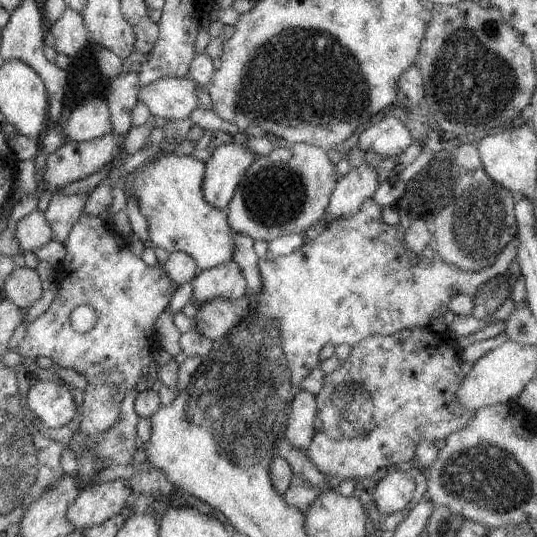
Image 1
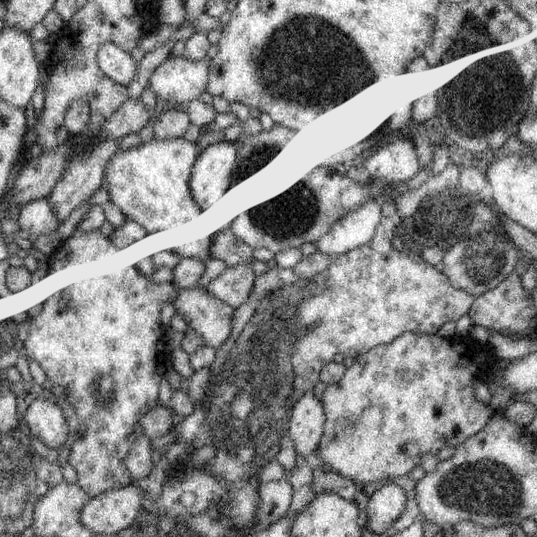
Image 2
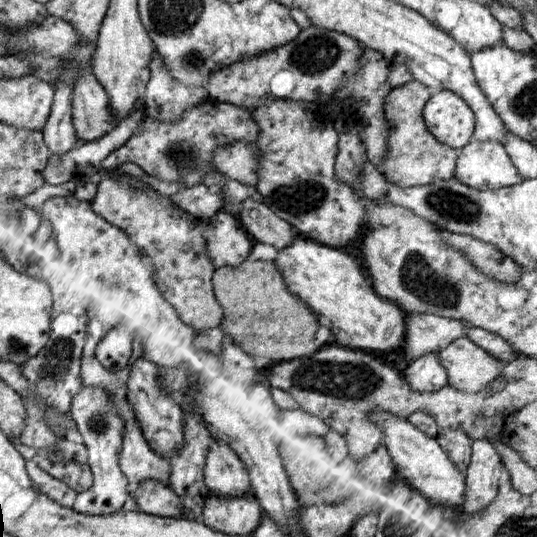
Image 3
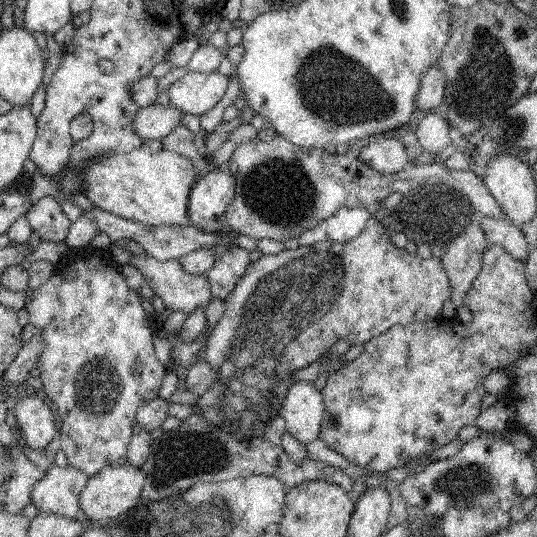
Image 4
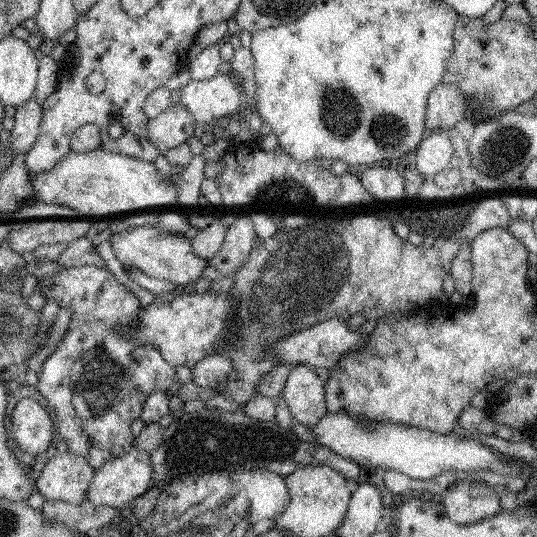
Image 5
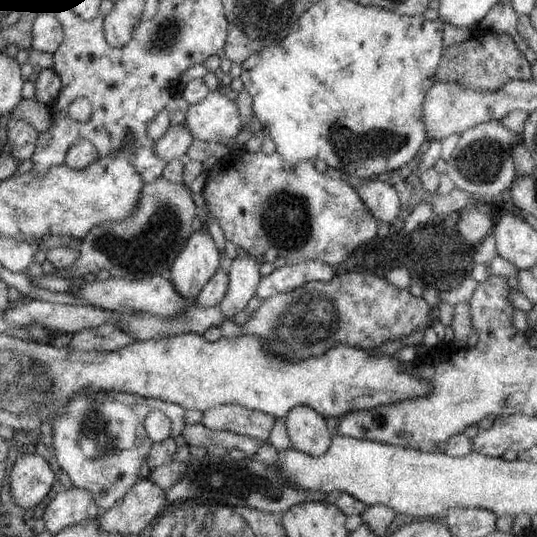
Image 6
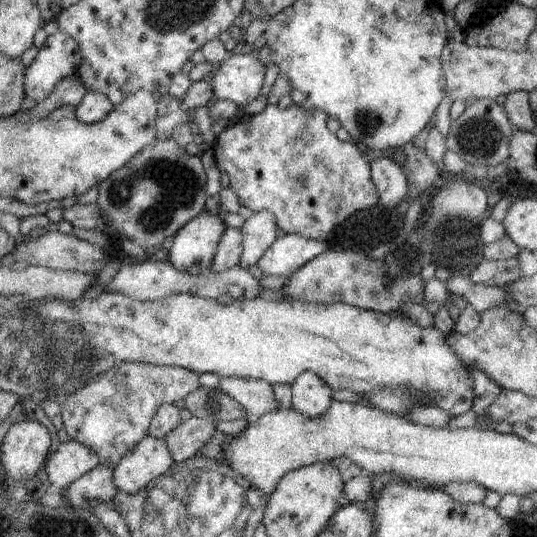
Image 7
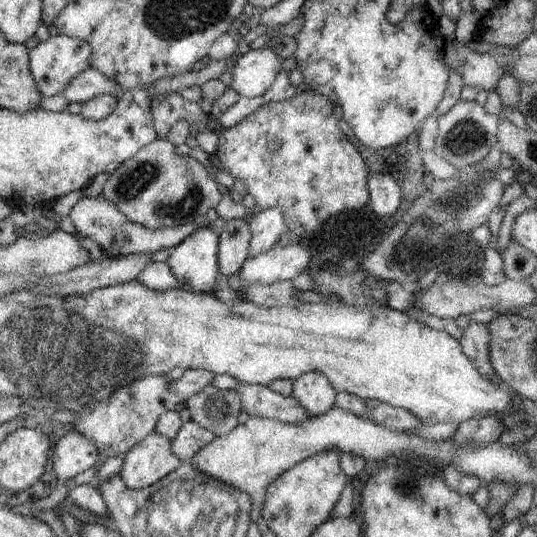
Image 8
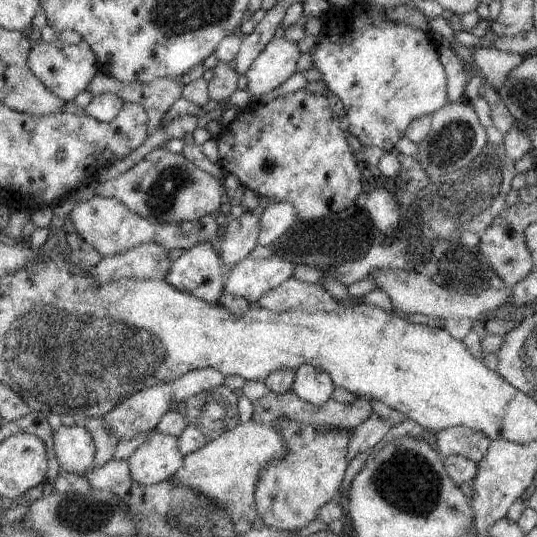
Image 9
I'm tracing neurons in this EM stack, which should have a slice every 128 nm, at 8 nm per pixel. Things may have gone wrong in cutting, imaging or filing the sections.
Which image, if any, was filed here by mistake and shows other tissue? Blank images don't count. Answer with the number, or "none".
3

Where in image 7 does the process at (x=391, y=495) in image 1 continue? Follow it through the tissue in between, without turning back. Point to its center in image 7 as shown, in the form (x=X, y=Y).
(x=348, y=532)

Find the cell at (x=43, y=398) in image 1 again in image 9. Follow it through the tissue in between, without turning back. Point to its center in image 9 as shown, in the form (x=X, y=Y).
(x=18, y=464)

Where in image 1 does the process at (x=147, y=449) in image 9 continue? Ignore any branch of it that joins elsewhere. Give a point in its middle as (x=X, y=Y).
(x=98, y=502)

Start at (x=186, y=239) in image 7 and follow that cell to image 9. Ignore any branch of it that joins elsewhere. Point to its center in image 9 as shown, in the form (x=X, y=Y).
(x=197, y=273)

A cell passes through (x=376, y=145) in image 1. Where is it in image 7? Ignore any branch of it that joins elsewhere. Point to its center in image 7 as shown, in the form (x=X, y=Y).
(x=392, y=184)

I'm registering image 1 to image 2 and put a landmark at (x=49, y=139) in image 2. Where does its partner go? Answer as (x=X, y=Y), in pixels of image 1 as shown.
(x=53, y=147)

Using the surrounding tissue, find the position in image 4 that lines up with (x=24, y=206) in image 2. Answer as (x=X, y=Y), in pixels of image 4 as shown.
(x=26, y=210)

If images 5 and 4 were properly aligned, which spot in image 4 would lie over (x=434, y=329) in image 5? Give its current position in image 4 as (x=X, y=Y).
(x=434, y=341)

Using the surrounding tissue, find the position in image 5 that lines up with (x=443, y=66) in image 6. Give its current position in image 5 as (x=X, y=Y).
(x=455, y=54)

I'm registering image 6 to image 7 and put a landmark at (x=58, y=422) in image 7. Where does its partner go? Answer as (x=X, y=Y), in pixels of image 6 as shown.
(x=58, y=461)

